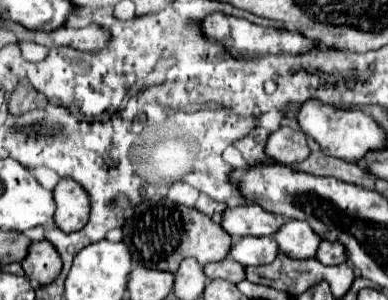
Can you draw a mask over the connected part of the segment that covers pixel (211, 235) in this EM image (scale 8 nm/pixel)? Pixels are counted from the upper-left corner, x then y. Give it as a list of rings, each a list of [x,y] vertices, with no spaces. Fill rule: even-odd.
[[[161,199],[141,201],[133,209],[133,213],[123,223],[123,243],[129,247],[133,263],[143,265],[147,269],[173,273],[185,257],[193,257],[201,265],[225,259],[227,249],[231,247],[231,235],[201,211]]]

